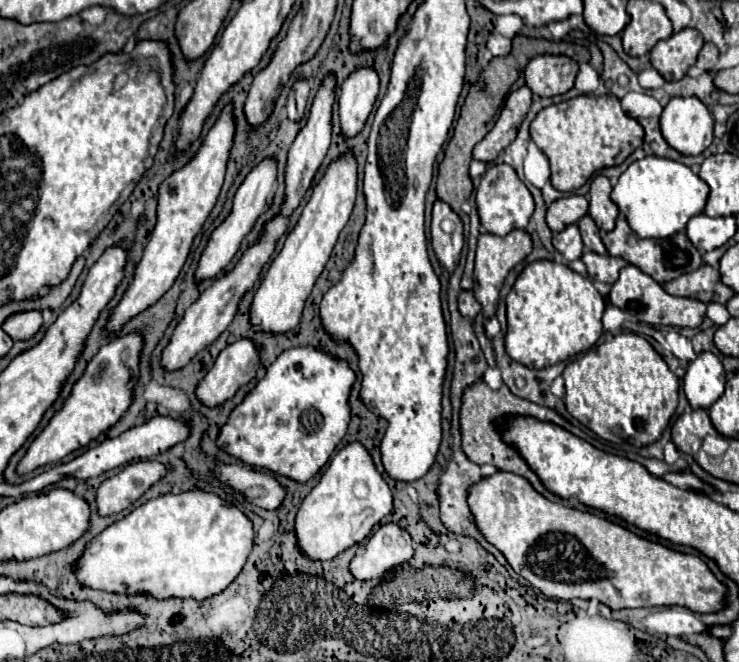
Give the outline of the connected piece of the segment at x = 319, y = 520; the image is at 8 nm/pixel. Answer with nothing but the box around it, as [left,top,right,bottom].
[294,444,392,560]

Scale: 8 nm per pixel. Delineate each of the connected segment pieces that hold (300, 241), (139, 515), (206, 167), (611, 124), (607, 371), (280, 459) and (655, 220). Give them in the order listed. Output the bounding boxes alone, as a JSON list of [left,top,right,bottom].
[[250,152,358,334],[74,490,252,602],[104,104,234,336],[530,94,644,192],[562,332,680,446],[216,346,354,484],[612,156,708,238]]

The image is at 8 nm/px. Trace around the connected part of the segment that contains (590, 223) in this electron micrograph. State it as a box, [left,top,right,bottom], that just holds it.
[578,214,608,256]

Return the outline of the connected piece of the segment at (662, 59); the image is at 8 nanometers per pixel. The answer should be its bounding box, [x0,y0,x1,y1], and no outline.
[650,28,704,82]

